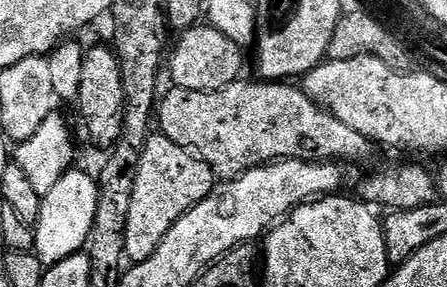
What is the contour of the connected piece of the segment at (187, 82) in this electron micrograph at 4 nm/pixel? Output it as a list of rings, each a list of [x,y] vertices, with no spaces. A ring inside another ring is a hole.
[[[197,24],[179,35],[176,47],[171,47],[166,58],[166,71],[173,76],[176,88],[190,92],[218,92],[241,81],[245,51],[218,28]]]

